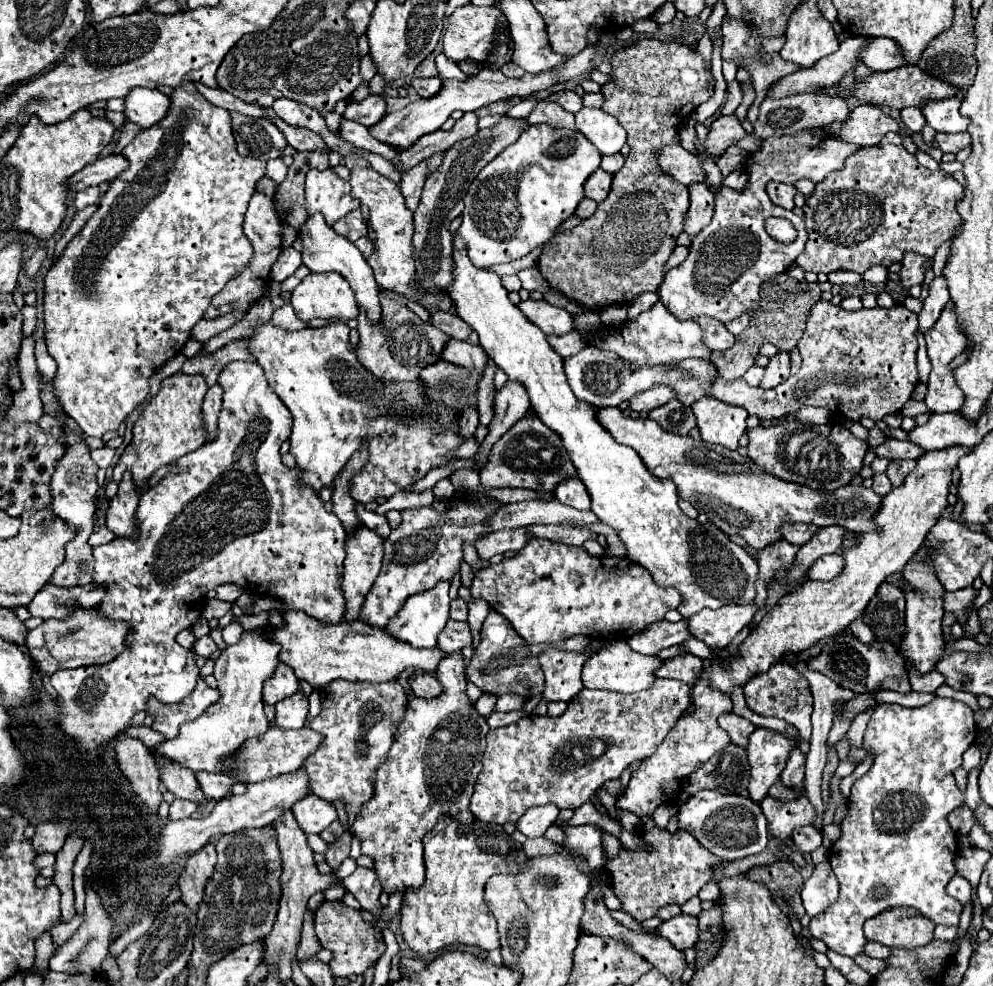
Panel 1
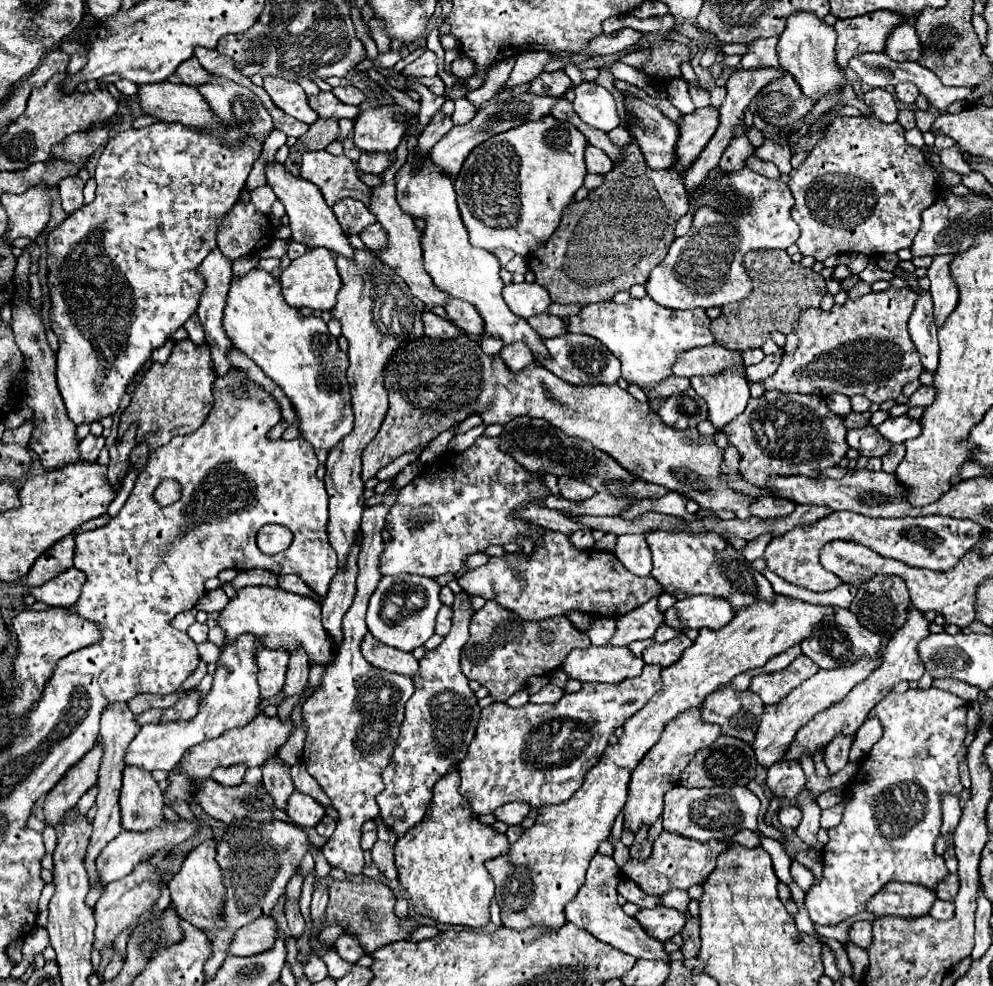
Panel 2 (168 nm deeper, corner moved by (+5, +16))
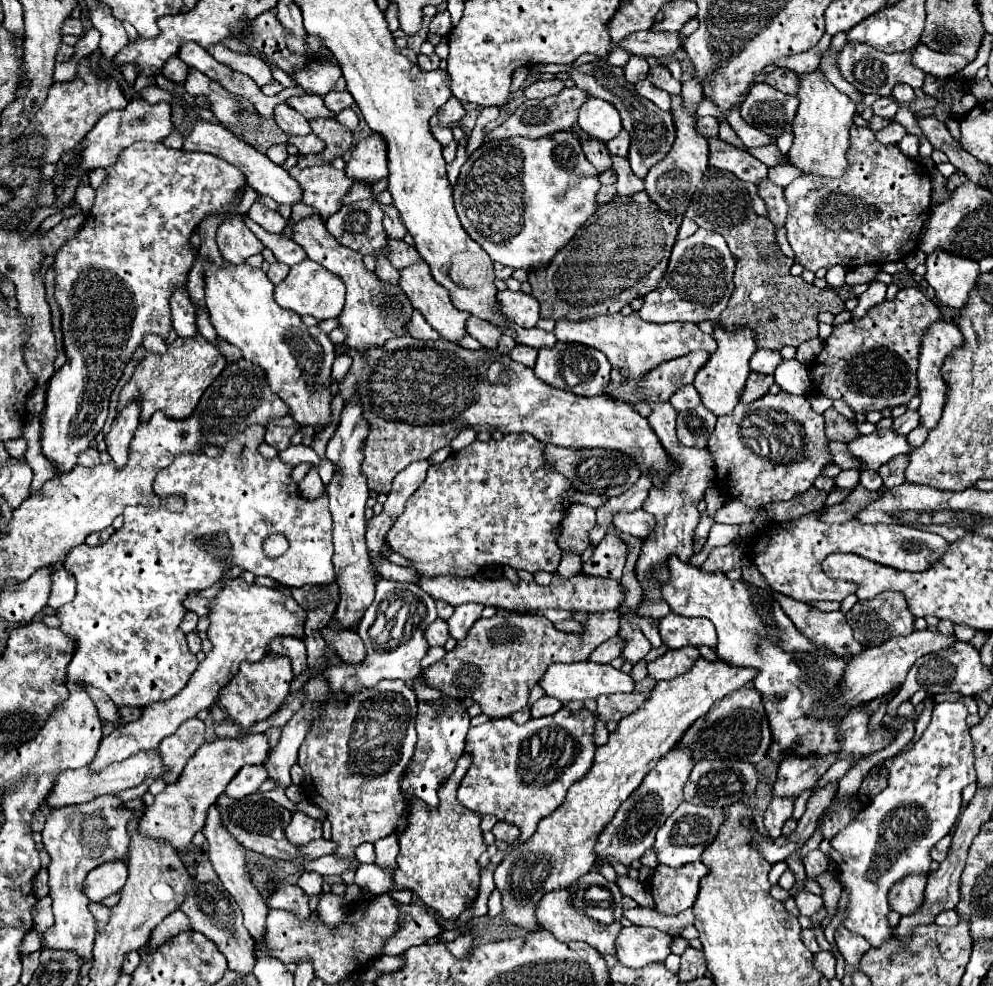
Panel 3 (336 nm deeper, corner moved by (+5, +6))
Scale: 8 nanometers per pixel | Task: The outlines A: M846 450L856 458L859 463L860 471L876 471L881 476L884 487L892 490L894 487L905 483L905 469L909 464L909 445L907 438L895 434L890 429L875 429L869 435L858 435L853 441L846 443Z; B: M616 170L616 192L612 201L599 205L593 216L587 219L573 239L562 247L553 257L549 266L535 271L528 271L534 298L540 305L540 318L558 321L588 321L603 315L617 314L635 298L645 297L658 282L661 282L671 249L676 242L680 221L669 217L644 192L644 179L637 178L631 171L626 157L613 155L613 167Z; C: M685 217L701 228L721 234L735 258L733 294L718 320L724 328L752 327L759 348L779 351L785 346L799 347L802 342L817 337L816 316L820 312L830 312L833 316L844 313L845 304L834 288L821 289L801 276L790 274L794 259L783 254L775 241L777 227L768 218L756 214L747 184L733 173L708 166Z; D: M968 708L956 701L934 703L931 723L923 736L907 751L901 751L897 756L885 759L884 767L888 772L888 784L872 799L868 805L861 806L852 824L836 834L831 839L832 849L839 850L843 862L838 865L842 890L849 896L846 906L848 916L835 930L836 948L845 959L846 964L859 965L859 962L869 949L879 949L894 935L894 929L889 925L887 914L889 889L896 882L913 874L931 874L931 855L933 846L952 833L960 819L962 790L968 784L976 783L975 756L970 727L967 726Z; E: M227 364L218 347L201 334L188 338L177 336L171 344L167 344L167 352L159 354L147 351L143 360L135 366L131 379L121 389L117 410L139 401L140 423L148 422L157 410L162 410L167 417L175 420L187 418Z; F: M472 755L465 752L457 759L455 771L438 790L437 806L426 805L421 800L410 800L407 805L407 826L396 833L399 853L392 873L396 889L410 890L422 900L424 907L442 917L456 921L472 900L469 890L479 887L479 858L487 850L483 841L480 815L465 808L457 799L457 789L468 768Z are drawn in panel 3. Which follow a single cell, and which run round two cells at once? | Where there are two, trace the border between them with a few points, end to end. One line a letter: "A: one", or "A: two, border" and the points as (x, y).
A: two, border (908, 453), (901, 453), (891, 457), (876, 471)
B: two, border (643, 191), (638, 191), (631, 196), (616, 196)
C: one
D: two, border (841, 925), (858, 933), (869, 944), (870, 948)
E: one
F: one

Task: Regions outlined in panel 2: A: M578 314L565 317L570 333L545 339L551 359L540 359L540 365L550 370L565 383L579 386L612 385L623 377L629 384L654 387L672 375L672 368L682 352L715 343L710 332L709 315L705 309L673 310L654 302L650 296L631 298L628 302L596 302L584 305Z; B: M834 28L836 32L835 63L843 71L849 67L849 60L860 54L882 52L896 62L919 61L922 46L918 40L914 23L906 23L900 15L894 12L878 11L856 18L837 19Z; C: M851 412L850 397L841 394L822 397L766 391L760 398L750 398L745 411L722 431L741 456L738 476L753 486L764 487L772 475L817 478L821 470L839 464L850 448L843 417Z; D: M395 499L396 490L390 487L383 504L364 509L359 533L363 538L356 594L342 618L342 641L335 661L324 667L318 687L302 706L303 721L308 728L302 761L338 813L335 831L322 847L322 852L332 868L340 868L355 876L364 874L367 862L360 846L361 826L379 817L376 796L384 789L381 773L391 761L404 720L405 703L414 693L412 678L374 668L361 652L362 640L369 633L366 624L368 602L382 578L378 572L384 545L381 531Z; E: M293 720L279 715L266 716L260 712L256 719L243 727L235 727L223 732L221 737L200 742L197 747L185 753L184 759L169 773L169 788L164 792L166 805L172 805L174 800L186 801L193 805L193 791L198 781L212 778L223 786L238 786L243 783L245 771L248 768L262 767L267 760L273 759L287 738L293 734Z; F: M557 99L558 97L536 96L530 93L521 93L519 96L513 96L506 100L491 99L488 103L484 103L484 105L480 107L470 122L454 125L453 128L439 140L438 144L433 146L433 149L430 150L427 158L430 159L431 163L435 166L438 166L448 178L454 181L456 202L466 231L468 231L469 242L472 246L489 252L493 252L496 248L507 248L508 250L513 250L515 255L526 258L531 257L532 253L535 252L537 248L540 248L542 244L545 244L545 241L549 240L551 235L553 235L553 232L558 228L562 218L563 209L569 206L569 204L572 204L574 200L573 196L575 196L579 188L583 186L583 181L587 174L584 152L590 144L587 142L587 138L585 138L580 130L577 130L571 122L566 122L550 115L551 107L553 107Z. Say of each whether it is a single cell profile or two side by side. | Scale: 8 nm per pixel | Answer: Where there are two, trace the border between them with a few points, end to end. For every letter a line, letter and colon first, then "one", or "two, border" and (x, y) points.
A: two, border (570, 333), (586, 333), (596, 337), (620, 362), (622, 376)
B: two, border (904, 21), (896, 24), (889, 31), (881, 49), (882, 51)
C: two, border (824, 397), (826, 405), (842, 417)
D: one
E: two, border (246, 768), (242, 763), (218, 766), (210, 773), (211, 777)
F: two, border (549, 115), (546, 114), (534, 120), (525, 121), (485, 139), (466, 157), (455, 180)

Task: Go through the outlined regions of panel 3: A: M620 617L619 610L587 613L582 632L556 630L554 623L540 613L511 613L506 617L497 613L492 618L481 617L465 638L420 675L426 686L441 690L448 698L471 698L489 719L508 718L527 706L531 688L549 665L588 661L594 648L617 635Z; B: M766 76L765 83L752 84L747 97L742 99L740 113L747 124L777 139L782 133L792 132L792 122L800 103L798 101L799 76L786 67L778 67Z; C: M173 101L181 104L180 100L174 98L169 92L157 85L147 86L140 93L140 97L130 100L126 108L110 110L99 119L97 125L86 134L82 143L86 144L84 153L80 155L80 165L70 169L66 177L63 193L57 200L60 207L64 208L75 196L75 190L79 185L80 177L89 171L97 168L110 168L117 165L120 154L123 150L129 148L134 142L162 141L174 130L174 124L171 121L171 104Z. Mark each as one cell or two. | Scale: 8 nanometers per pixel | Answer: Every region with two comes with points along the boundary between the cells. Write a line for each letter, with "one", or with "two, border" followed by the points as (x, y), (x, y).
A: one
B: two, border (765, 83), (781, 91), (797, 98)
C: two, border (140, 97), (151, 104), (161, 100), (166, 100), (169, 103)

